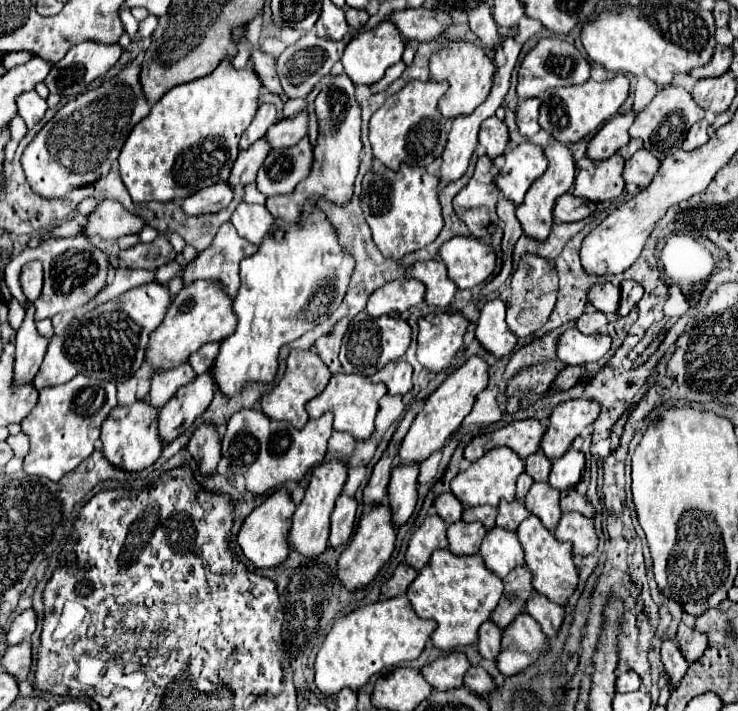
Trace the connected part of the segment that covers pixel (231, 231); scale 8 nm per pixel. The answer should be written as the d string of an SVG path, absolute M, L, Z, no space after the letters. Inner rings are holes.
M225 222L211 246L199 252L185 268L183 282L193 282L195 278L221 280L227 294L233 298L239 290L239 262L257 250L255 244L243 240L231 222Z

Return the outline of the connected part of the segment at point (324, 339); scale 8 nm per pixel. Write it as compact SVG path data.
M341 318L333 330L325 336L321 336L317 342L315 342L315 350L317 354L323 358L323 362L329 366L329 370L335 374L339 372L339 346L341 346L341 338L343 334L347 332L347 324L349 324L349 318Z

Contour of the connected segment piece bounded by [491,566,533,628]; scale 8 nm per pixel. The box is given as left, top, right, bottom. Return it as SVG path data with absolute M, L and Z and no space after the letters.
M523 566L517 570L511 570L503 578L505 592L497 604L497 608L491 612L491 622L495 622L499 628L509 626L509 622L523 612L523 602L531 596L533 586L531 586L531 572Z

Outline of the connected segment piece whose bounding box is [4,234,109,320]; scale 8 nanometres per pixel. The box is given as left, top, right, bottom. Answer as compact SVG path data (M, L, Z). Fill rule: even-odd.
M81 234L71 236L71 238L49 238L39 248L35 248L35 250L27 248L19 256L15 256L6 266L4 272L4 282L7 287L8 281L19 279L22 267L29 260L41 260L41 264L45 268L43 292L35 300L35 308L37 308L35 310L35 320L51 318L57 312L63 314L63 312L69 312L69 310L77 310L81 304L93 300L107 286L109 260L99 248L91 246L91 242L87 238L83 238Z

